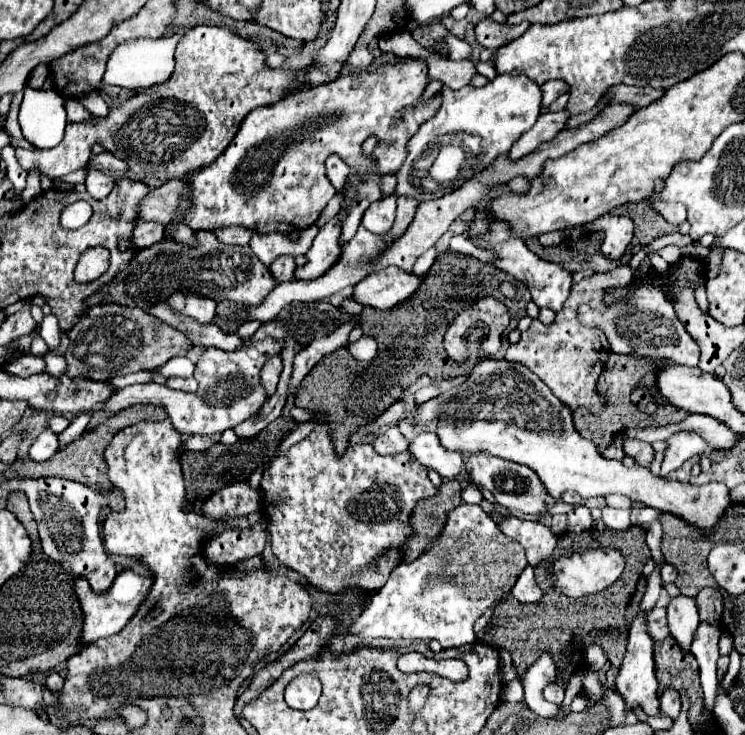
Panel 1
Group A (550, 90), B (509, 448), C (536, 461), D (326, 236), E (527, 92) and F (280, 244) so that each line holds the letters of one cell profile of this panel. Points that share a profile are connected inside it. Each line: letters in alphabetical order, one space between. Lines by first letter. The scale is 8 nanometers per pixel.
A
B C
D
E
F

